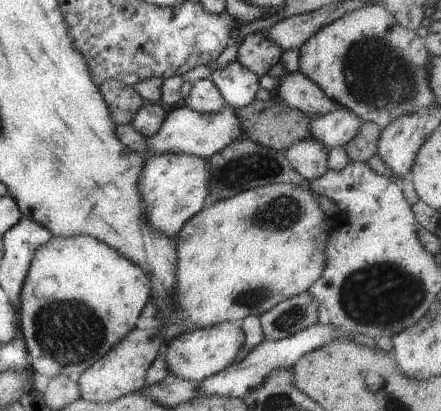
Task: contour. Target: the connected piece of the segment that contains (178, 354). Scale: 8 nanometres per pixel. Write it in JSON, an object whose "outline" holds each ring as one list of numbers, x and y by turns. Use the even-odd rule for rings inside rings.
{"outline":[[242,321,222,322,207,328,185,332,171,339,165,348,165,362,169,366,169,374,183,378,189,382,201,382,234,362,239,350,245,344,245,332]]}

